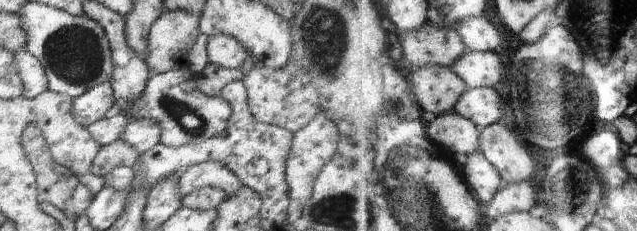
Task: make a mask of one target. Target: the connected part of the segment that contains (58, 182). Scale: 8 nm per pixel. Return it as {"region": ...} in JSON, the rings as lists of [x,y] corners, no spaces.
{"region":[[[35,126],[25,128],[21,146],[36,176],[36,198],[39,203],[49,203],[60,211],[67,208],[67,200],[73,196],[78,185],[76,177],[68,168],[53,160],[43,133]]]}

